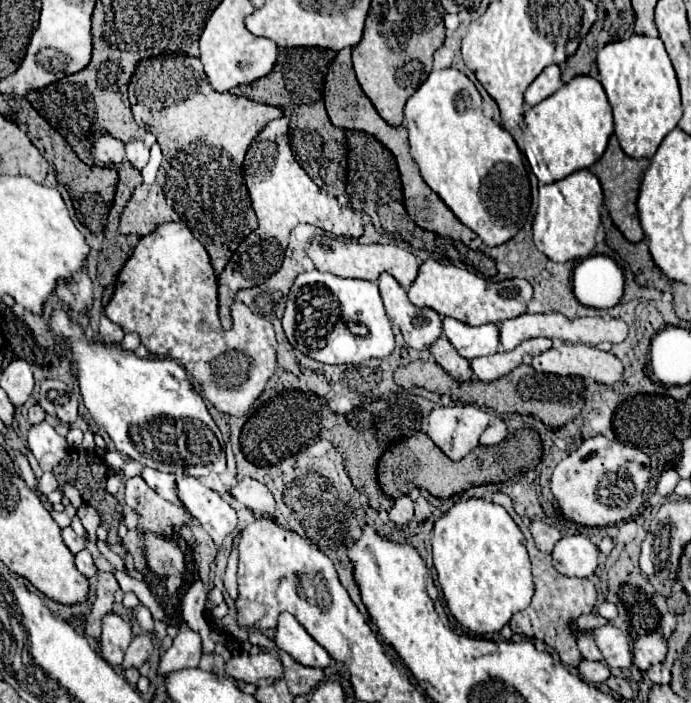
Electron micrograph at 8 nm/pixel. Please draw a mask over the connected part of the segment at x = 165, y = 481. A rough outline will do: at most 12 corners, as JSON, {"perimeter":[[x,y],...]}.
{"perimeter":[[143,468],[141,478],[165,500],[181,504],[175,496],[175,474]]}

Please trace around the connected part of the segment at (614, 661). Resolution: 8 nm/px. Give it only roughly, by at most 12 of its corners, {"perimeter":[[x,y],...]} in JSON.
{"perimeter":[[607,624],[595,630],[609,668],[631,668],[629,640]]}

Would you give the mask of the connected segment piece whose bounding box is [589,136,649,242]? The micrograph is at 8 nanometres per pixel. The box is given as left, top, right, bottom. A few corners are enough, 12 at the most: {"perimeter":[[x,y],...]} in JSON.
{"perimeter":[[615,136],[589,170],[629,242],[641,242],[637,194],[647,158],[629,158]]}

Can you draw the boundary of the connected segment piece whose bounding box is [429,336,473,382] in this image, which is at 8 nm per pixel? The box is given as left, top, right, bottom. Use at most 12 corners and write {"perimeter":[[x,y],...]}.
{"perimeter":[[445,336],[429,352],[453,380],[469,382],[469,362]]}

